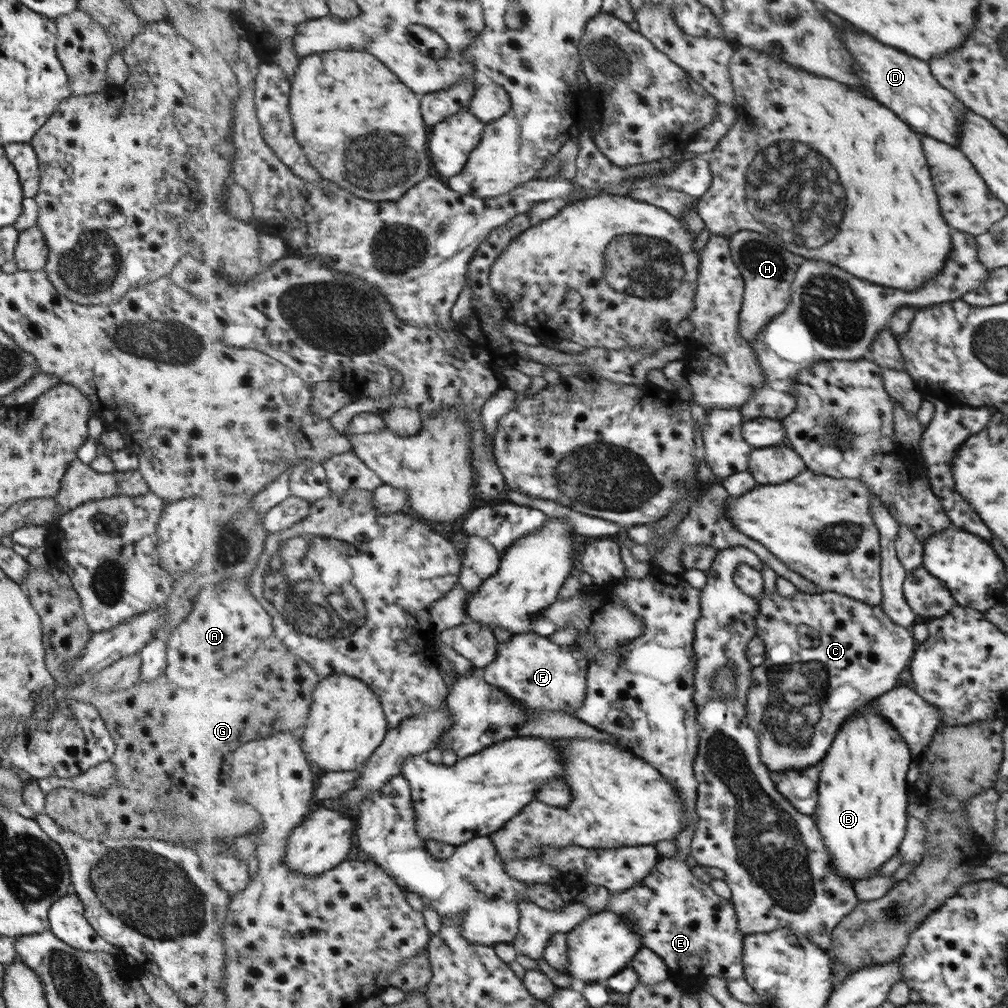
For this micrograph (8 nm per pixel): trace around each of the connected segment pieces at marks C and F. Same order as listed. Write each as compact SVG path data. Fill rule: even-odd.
M745 563L736 568L735 581L743 592L760 601L756 627L767 650L767 662L755 666L756 683L749 692L747 704L749 725L760 737L763 761L771 771L807 770L822 762L844 723L857 709L892 691L899 672L913 656L915 642L905 626L889 620L879 605L873 606L839 592L813 595L799 592L792 599L779 594L778 590L770 595L766 593L762 571Z
M535 632L512 635L510 641L499 644L500 655L489 668L481 672L487 684L501 688L507 696L515 698L528 711L529 716L539 716L547 712L563 712L577 718L577 712L587 700L587 678L589 664L587 656L581 648L575 645L563 646L553 642L550 637L541 636Z

